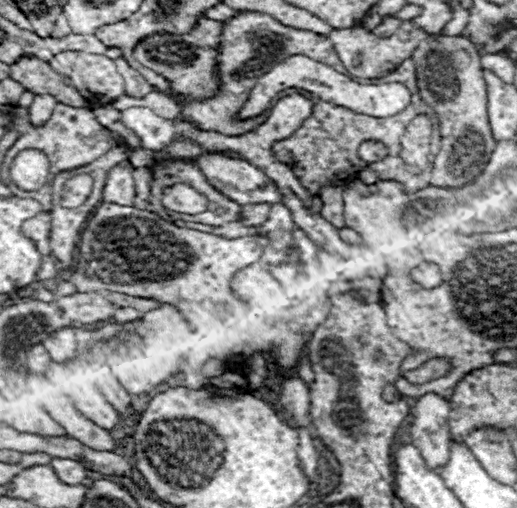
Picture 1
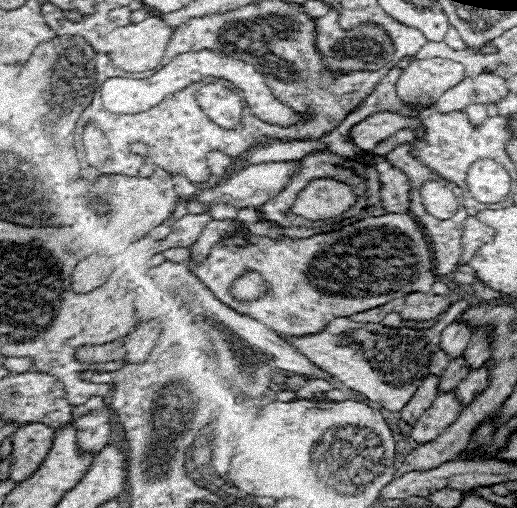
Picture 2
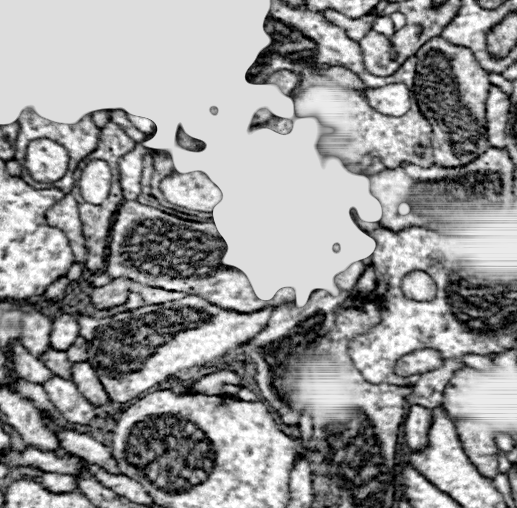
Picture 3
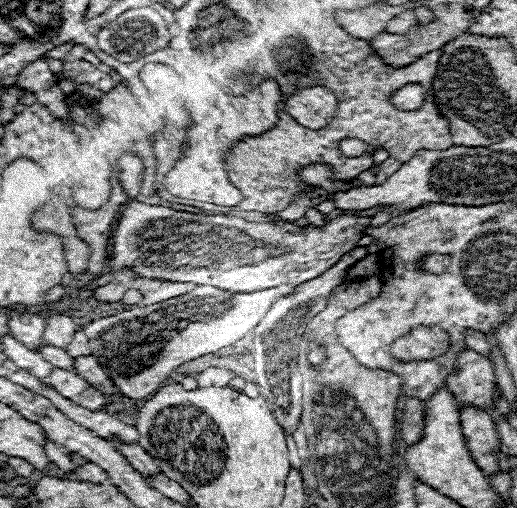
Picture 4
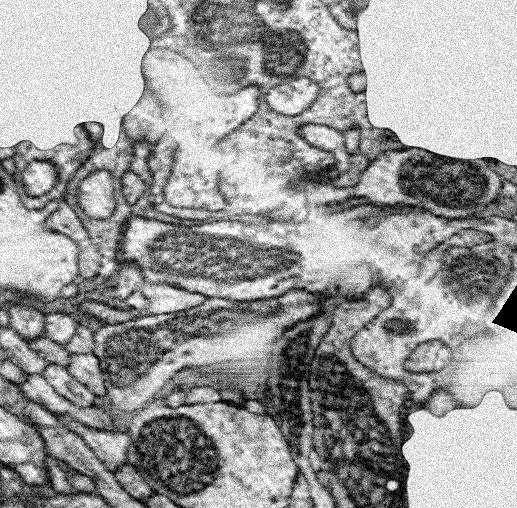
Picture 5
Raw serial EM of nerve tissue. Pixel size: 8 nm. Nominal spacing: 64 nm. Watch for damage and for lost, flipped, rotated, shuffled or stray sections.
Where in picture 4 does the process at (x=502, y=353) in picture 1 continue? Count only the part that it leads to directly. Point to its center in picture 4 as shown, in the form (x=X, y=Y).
(x=478, y=341)

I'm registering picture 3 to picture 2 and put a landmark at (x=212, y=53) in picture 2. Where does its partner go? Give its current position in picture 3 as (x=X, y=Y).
(x=318, y=62)

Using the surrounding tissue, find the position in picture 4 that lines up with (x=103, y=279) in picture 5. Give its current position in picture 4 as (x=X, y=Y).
(x=97, y=274)

